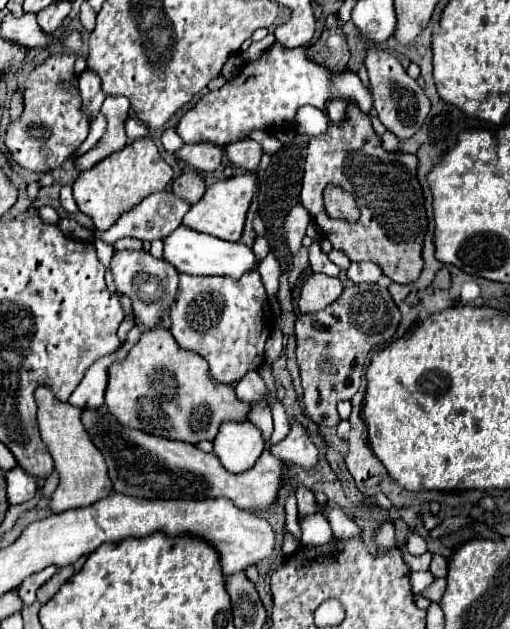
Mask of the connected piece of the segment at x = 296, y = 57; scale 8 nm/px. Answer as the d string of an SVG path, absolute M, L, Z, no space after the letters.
M275 42L259 60L245 64L233 82L227 82L221 90L213 90L203 96L203 100L181 118L177 132L185 144L213 142L227 146L235 140L241 140L249 130L269 130L283 126L285 122L293 122L295 112L305 104L323 110L331 98L353 98L365 114L369 114L373 108L371 90L363 86L355 72L341 72L335 76L325 66L311 62L305 48L289 50Z

